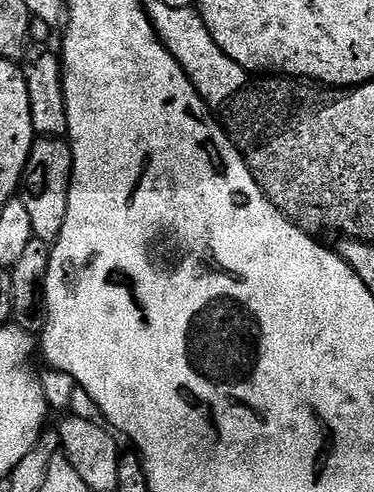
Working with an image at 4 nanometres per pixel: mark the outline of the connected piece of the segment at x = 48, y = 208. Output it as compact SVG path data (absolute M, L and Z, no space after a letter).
M35 138L16 195L24 201L24 209L28 209L36 239L52 245L60 237L60 229L64 229L64 217L68 217L68 193L73 176L74 154L69 142L65 138Z

